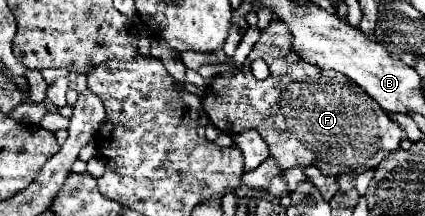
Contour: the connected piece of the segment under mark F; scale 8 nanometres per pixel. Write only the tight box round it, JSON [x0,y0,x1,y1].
[201,29,401,175]

